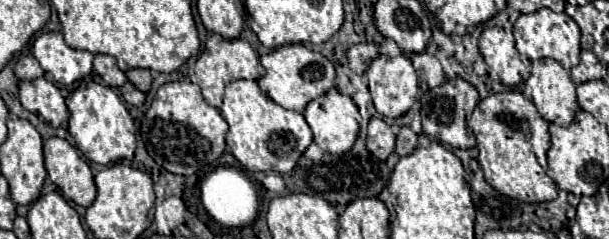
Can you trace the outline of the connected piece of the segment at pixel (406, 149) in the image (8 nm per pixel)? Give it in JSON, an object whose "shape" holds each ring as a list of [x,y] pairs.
{"shape":[[[401,127],[399,135],[397,135],[397,149],[395,153],[399,157],[405,157],[405,155],[411,155],[417,147],[417,135],[409,129],[409,127]]]}

